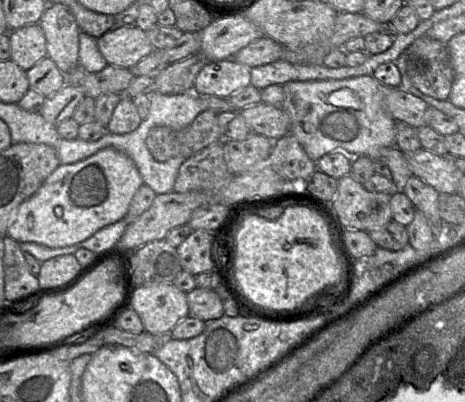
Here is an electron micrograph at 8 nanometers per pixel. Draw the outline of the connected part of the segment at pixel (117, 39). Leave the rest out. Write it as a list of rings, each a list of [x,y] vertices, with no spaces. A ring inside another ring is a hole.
[[[138,26],[112,28],[97,40],[107,63],[117,67],[131,68],[154,50],[147,32]]]

